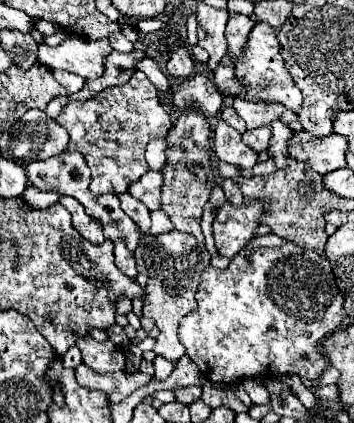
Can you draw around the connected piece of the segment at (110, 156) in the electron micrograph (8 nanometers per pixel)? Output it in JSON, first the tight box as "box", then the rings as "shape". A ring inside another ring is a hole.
{"box":[55,70,173,194],"shape":[[[135,70],[123,86],[105,88],[87,102],[69,102],[55,120],[71,136],[67,148],[85,156],[93,174],[93,194],[127,192],[131,182],[151,170],[145,162],[145,146],[155,138],[165,138],[173,126],[169,114],[159,104],[157,88],[141,70]]]}

